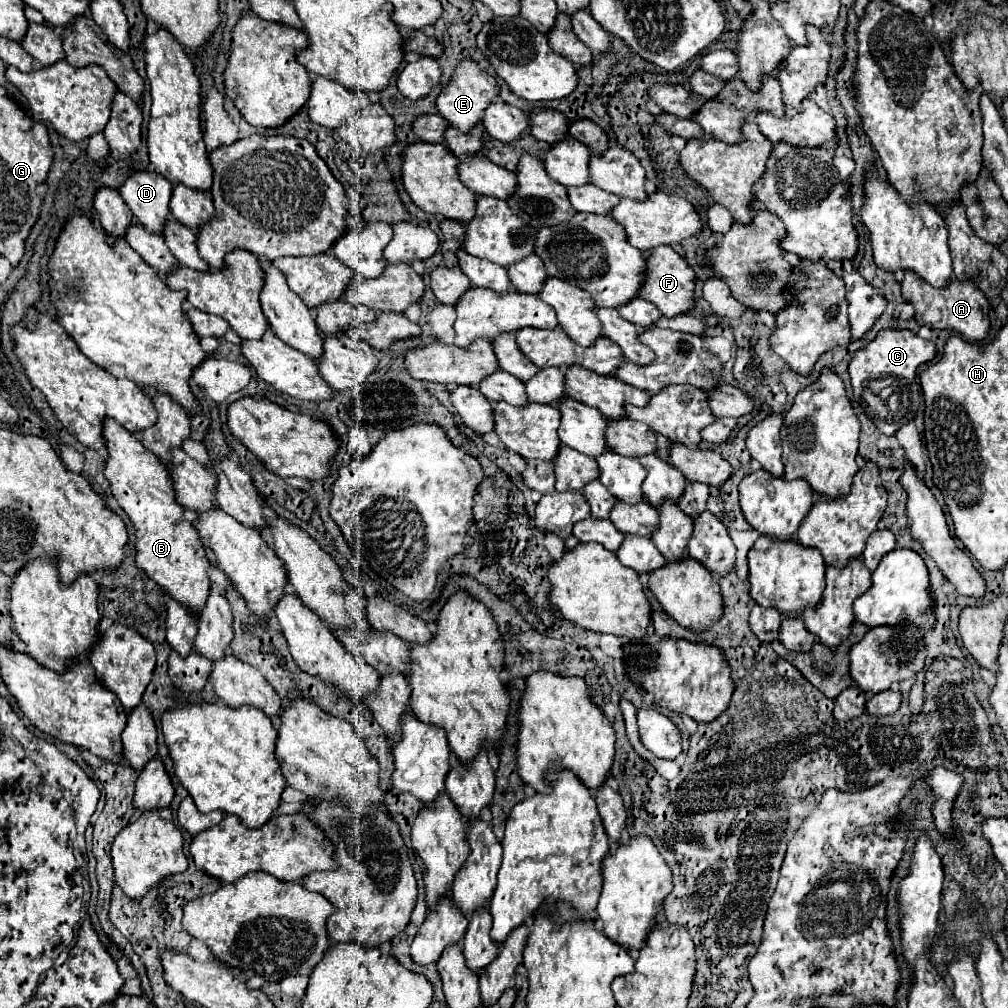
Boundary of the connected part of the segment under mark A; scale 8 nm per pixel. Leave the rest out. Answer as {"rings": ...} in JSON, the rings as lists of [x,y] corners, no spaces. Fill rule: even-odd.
{"rings":[[[904,273],[902,297],[914,305],[914,319],[918,325],[926,325],[932,329],[950,329],[960,333],[968,341],[982,341],[990,333],[990,319],[988,319],[990,303],[984,297],[984,293],[980,293],[980,289],[972,285],[972,281],[958,283],[956,279],[952,279],[948,289],[932,289],[932,285],[928,285],[926,281],[920,281],[920,277],[912,273]],[[926,309],[940,311],[940,317],[922,317]]]}

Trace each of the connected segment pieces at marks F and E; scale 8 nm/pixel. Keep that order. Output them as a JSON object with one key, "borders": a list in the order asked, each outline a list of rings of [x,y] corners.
{"borders":[[[[662,245],[660,249],[652,249],[648,257],[648,271],[646,271],[646,285],[642,291],[642,299],[648,299],[650,303],[654,303],[664,317],[690,313],[696,307],[696,301],[694,301],[696,281],[698,277],[688,265],[688,261],[680,257],[672,247]]],[[[464,59],[458,67],[456,67],[456,73],[450,81],[450,85],[438,95],[436,99],[436,109],[438,113],[450,121],[456,129],[460,129],[462,133],[470,133],[478,123],[482,123],[484,119],[484,111],[488,109],[490,103],[496,101],[498,97],[498,83],[492,75],[488,75],[486,71],[482,71],[478,67],[478,63],[470,61],[470,59]]]]}

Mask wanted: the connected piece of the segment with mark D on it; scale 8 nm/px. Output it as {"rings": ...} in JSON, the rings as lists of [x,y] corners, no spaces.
{"rings":[[[152,171],[134,173],[124,181],[120,195],[148,233],[164,233],[172,197],[172,183],[168,179]]]}

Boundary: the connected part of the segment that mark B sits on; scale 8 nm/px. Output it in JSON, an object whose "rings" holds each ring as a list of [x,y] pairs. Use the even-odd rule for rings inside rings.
{"rings":[[[112,419],[104,421],[104,437],[106,437],[108,455],[110,455],[104,475],[110,481],[110,487],[112,487],[112,493],[118,501],[118,505],[124,509],[124,513],[130,517],[130,521],[136,529],[136,563],[138,563],[138,567],[144,569],[146,575],[156,585],[162,587],[162,591],[166,591],[172,599],[180,601],[194,615],[198,615],[204,609],[206,599],[210,595],[210,577],[208,577],[210,561],[206,557],[198,529],[192,527],[192,523],[188,523],[184,519],[184,509],[176,503],[172,479],[168,475],[166,465],[152,451],[148,451],[130,431],[126,431],[122,425],[118,425]]]}

